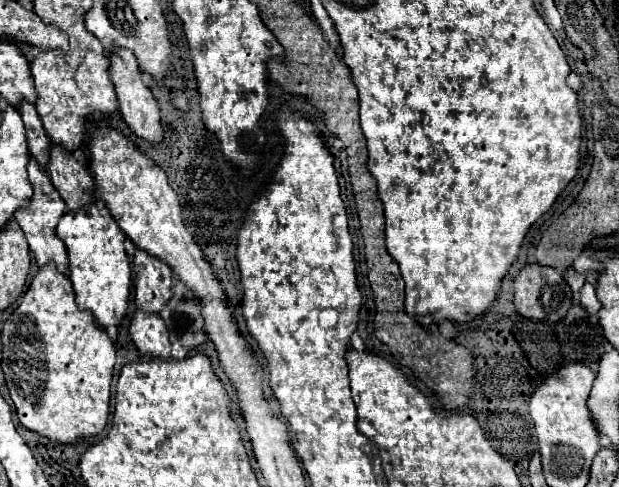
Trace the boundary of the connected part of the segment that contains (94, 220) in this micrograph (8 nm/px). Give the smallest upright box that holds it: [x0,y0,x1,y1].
[58,204,132,328]

